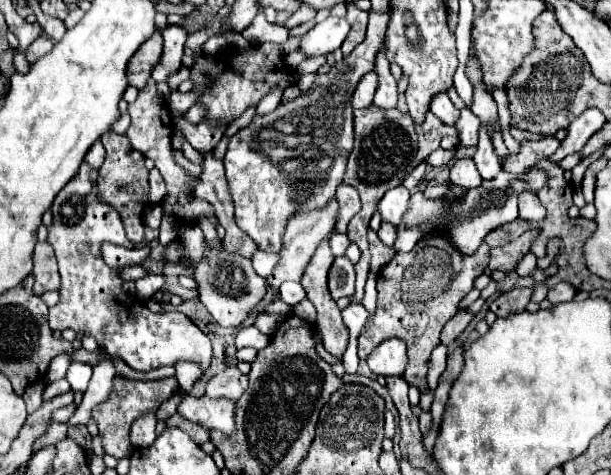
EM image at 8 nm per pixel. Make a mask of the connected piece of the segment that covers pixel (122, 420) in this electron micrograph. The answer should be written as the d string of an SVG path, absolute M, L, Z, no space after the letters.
M115 377L109 399L99 403L93 409L93 419L99 425L99 433L103 437L103 447L107 451L107 455L113 455L117 459L130 456L132 452L130 429L133 421L139 419L141 415L157 411L159 405L163 401L167 401L169 397L173 397L177 391L179 391L179 383L177 383L175 377L167 377L167 379L161 379L161 381L131 381L131 379Z

